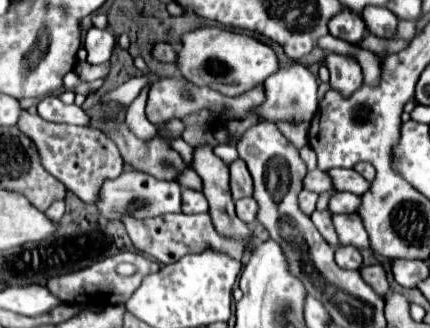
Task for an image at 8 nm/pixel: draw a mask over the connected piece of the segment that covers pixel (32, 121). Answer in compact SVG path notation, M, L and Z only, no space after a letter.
M27 110L21 114L17 126L35 142L45 170L61 180L83 202L91 204L97 200L101 184L105 180L117 178L123 172L123 158L119 154L119 148L113 144L113 140L107 140L107 136L93 126L85 128L73 124L55 124L43 120L39 114L29 114Z

